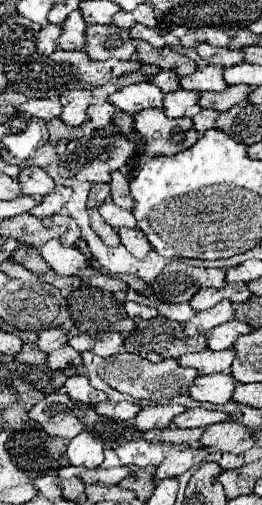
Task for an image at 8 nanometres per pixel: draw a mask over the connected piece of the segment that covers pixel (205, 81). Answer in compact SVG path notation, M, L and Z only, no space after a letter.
M203 66L197 68L193 74L179 78L179 84L183 90L195 90L195 92L203 92L203 90L223 90L227 88L227 84L223 84L223 66Z

